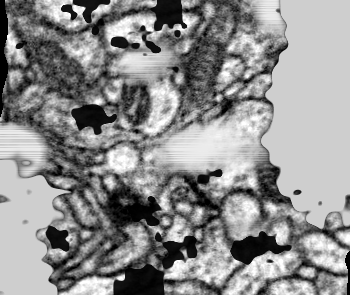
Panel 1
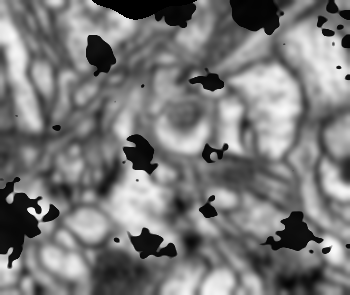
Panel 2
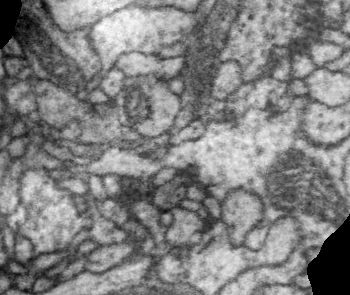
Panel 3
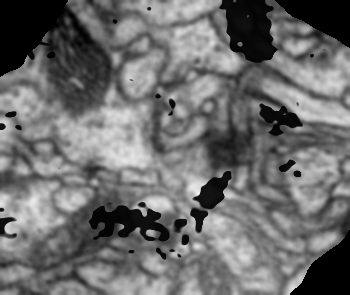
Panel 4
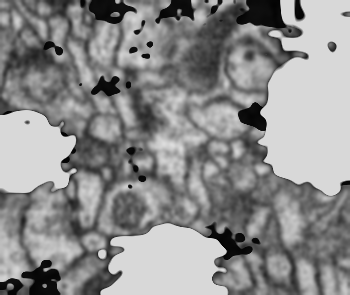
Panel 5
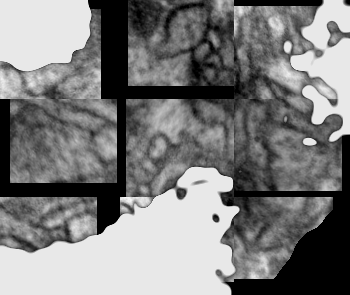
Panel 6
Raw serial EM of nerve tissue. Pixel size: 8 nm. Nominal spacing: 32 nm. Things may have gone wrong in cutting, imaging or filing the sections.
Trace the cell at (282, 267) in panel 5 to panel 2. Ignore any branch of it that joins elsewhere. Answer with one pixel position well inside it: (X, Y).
(42, 73)

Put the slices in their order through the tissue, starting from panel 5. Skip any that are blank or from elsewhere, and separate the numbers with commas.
5, 6, 2, 3, 4, 1

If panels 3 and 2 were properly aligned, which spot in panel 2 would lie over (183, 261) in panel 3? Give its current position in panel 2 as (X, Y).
(36, 166)

